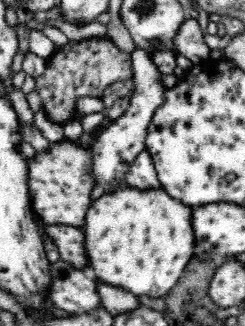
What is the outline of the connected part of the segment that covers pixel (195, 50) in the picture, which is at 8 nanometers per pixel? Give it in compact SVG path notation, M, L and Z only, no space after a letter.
M188 17L186 23L180 28L175 42L177 51L194 63L204 60L211 51L204 40L198 21L191 17Z

